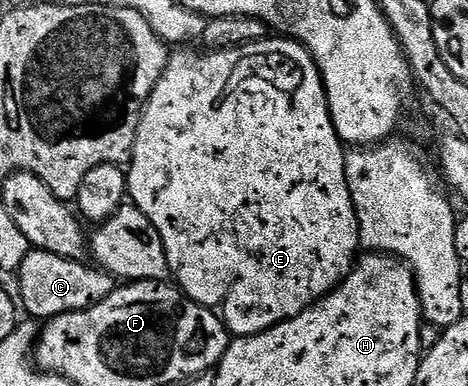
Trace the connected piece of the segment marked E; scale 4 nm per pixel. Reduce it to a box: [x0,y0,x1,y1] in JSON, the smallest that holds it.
[126,38,362,337]

